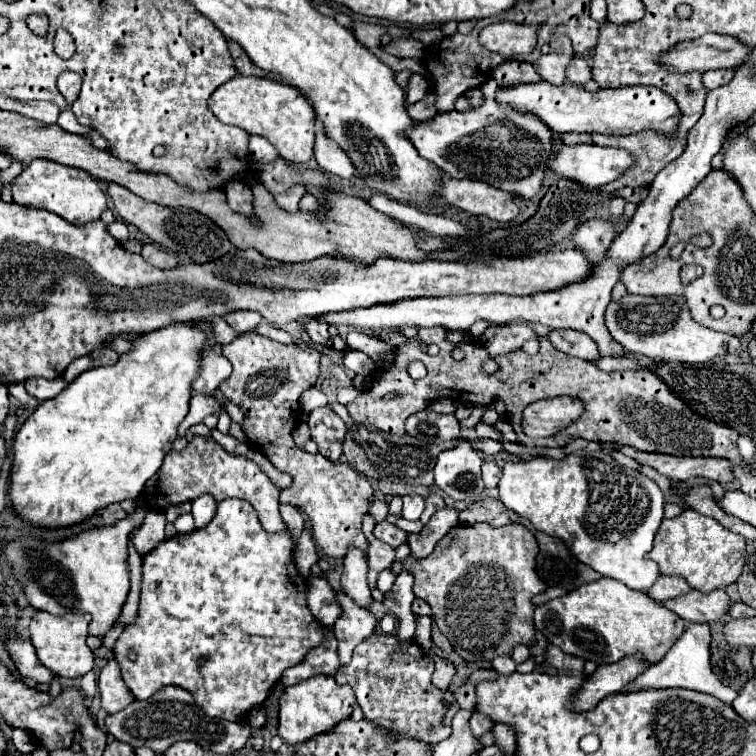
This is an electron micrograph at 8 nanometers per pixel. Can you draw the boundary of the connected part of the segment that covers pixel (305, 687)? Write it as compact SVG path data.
M313 676L307 678L305 682L299 682L297 686L289 686L283 690L281 700L279 700L279 736L287 744L301 744L315 734L329 732L335 728L339 720L345 720L351 716L355 708L355 698L353 698L353 688L349 686L337 686L333 676Z

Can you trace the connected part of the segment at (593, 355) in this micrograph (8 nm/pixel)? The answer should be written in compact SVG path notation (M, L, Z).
M551 330L545 338L549 338L549 342L557 350L561 350L569 356L577 356L583 360L597 360L599 358L597 344L587 334L581 334L577 330Z

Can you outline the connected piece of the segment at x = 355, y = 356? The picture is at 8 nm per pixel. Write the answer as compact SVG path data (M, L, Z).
M347 350L345 352L345 368L355 372L355 374L375 374L375 370L377 370L375 362L359 350Z

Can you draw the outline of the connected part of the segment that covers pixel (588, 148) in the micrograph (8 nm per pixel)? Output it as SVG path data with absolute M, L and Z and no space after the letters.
M579 144L563 146L551 164L551 170L595 190L617 180L629 166L633 166L633 162L633 154L623 148Z

